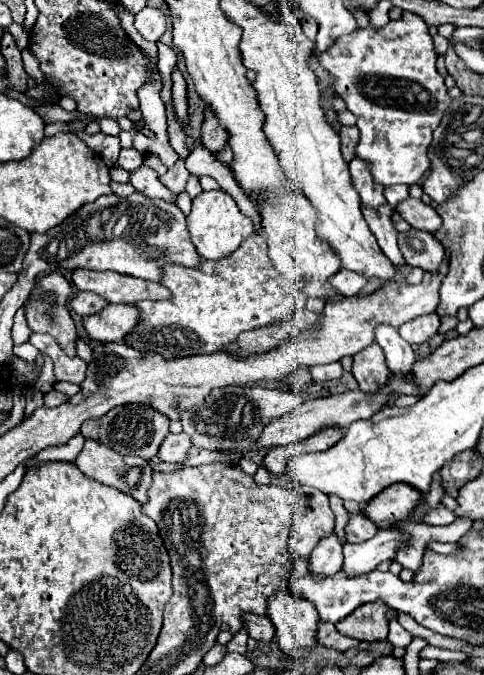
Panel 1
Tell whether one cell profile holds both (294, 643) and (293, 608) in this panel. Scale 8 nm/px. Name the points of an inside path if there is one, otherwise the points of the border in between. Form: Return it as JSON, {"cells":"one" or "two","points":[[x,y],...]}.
{"cells":"one","points":[[298,641]]}

